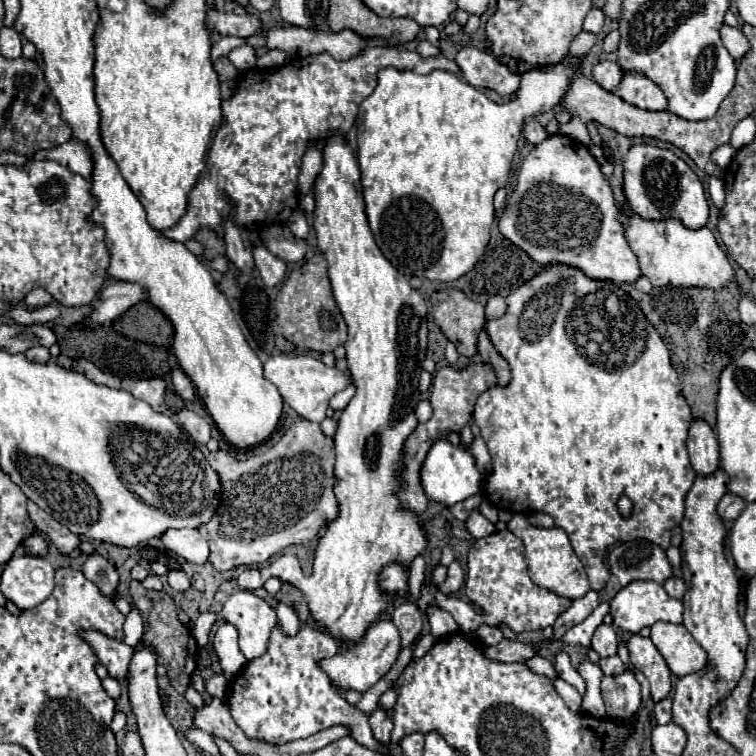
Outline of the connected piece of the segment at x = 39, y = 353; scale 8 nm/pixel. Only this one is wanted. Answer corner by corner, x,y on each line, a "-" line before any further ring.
31,347
25,351
25,357
37,363
47,363
49,361
49,349
47,347

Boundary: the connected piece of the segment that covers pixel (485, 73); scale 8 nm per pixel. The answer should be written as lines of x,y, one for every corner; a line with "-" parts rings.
463,47
457,57
457,65
463,69
465,81
473,87
485,87
497,91
501,97
515,97
519,91
519,75
511,73
489,51
477,47

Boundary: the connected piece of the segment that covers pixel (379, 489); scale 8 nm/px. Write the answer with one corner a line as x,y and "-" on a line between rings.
335,135
327,141
327,147
323,149
323,157
325,157
325,165
323,165
323,171
321,175
317,177
315,181
315,211
313,211
313,227
317,231
317,245
323,253
323,257
327,259
329,263
329,279
331,279
331,285
333,285
333,295
335,295
335,301
337,301
337,307
341,309
343,313
343,319
349,327
349,339
345,343
345,351
347,351
347,365
349,365
349,371
351,371
351,379
357,387
357,393
355,397
349,401
349,405
341,411
339,415
339,423
337,423
337,433
333,437
335,441
335,453
337,453
337,461
335,461
335,497
339,499
339,515
337,519
329,521
327,527
325,527
325,533
320,538
316,553
315,553
315,565
313,565
313,575
311,577
303,577
291,585
299,587
303,591
303,595
307,597
307,603
309,603
309,609
311,609
311,615
313,619
317,619
319,625
323,625
333,637
341,637
343,641
351,643
351,641
361,641
367,627
379,617
379,613
387,607
387,601
389,599
395,599
391,595
385,595
383,591
379,591
377,587
377,571
387,565
387,563
393,563
393,561
401,561
405,565
411,563
411,559
415,555
419,555
425,547
427,547
427,533
425,533
425,527
419,519
419,515
411,509
405,509
399,501
399,491
403,487
403,461
405,461
405,441
407,437
413,433
413,429
419,425
417,417
415,417
415,405
419,403
419,375
423,371
423,361
427,357
427,307
425,307
425,301
423,297
419,295
419,291
415,291
407,277
403,273
399,273
385,257
383,253
379,251
375,239
373,239
373,233
371,233
371,227
369,227
369,221
367,221
367,213
365,213
365,199
363,199
363,187
361,187
361,175
359,175
359,165
357,165
357,159
353,157
353,151
347,147
343,135

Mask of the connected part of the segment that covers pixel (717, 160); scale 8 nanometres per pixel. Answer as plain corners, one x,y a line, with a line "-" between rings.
730,144
722,145
711,153
711,161
713,161
717,167
725,169
725,167
728,167
729,163
731,163
731,159
733,159
735,153
735,149

